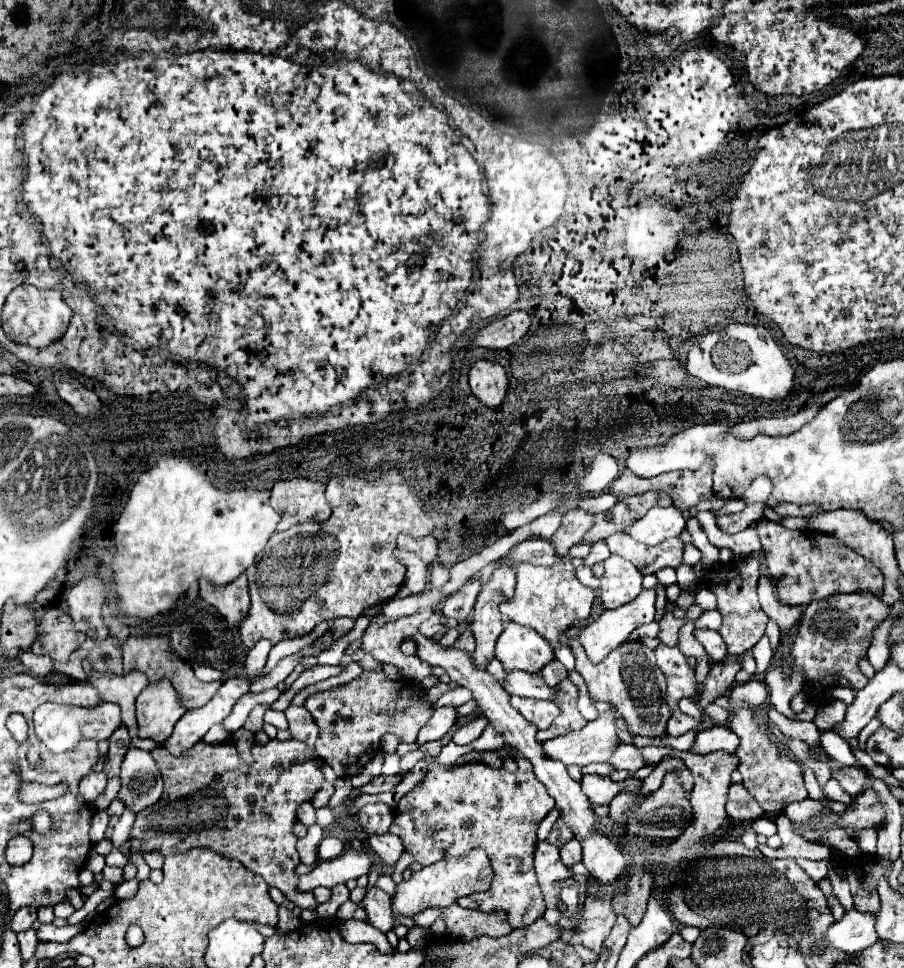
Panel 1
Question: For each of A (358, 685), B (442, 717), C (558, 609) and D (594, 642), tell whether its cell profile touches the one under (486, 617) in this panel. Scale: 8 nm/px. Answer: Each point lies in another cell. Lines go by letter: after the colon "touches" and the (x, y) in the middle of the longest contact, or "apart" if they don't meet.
A: apart
B: apart
C: touches (513, 593)
D: apart

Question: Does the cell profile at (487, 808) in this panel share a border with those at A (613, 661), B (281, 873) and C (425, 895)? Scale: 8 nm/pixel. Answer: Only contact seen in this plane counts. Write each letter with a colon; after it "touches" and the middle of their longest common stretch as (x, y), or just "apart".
A: apart
B: apart
C: touches (462, 856)

